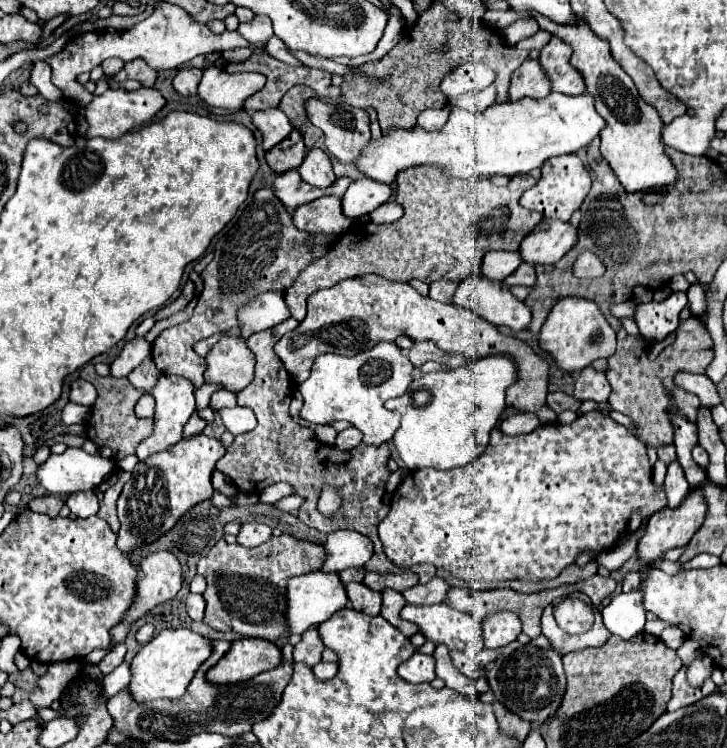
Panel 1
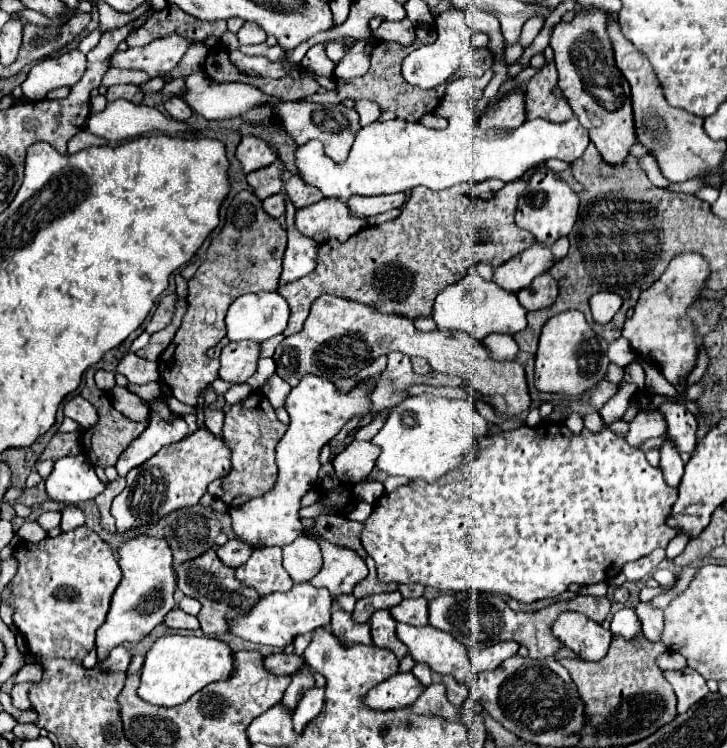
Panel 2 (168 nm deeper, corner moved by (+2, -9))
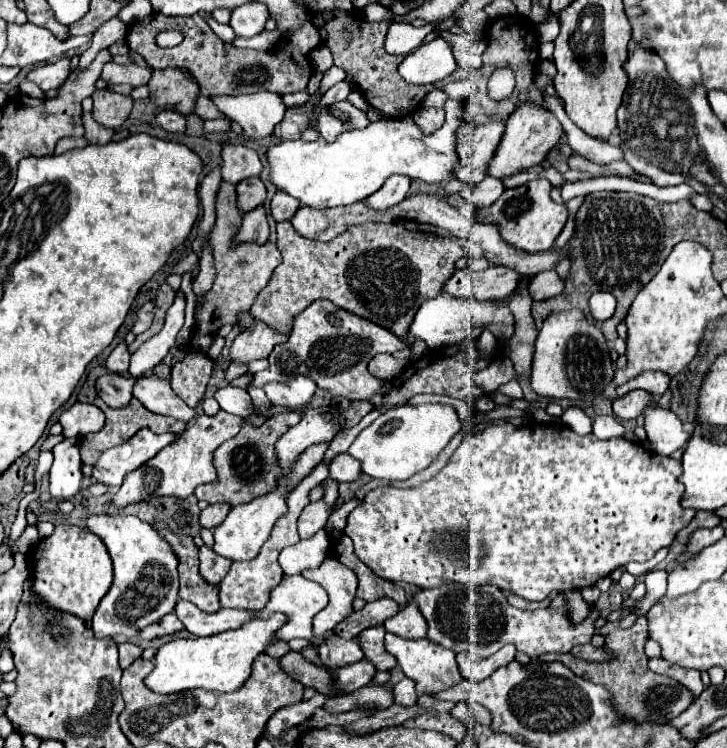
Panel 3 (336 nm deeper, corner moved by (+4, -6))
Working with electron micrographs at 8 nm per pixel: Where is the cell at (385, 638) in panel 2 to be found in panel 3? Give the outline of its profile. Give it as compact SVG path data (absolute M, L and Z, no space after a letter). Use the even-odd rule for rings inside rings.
M372 625L360 633L360 645L364 649L364 655L376 665L376 669L394 669L396 657L386 651L384 645L384 625Z

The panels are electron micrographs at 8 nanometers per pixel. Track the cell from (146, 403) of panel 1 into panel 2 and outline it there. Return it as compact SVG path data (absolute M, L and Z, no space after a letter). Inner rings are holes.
M114 386L110 390L110 398L112 398L114 408L118 412L122 412L124 416L128 416L130 420L136 420L136 422L146 420L146 416L148 416L148 404L142 398L138 398L136 394L132 394L128 388Z

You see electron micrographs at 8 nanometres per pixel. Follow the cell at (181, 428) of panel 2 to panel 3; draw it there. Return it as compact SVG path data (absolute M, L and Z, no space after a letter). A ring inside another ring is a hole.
M148 427L140 429L128 443L104 451L94 465L92 481L106 483L110 487L122 485L124 477L152 459L162 447L174 441L174 433L154 433Z

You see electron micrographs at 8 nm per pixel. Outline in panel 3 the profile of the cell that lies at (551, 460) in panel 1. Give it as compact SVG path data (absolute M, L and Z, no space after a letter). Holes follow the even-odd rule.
M506 421L500 425L488 425L484 431L466 435L462 445L448 459L446 467L436 477L422 483L420 487L398 489L392 485L384 485L370 491L364 497L362 505L358 505L348 515L344 533L348 533L348 537L354 541L354 553L360 557L360 561L366 563L378 577L384 577L388 581L412 583L419 590L440 587L444 583L454 583L454 581L464 583L464 585L494 585L494 587L500 587L502 591L514 593L528 601L544 601L554 591L562 593L562 591L570 591L578 587L580 589L590 587L598 579L610 575L614 569L624 567L630 561L644 563L652 559L658 549L670 547L676 533L684 529L696 515L694 509L684 509L680 505L680 497L684 493L684 485L678 479L680 475L682 475L680 461L672 457L656 457L642 443L626 441L624 437L600 441L592 433L576 435L570 427L560 425L560 423L536 423L536 425L516 427Z

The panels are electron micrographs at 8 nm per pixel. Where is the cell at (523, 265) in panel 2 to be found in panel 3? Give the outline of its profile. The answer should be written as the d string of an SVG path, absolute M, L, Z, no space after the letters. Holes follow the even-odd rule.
M490 265L484 271L472 271L462 269L456 271L448 283L444 285L444 291L454 297L472 297L472 299L504 299L518 289L520 275L514 269L502 267L502 265Z

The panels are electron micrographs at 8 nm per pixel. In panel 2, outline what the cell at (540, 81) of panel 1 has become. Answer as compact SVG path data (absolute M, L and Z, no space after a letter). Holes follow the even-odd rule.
M520 92L506 96L504 100L496 102L496 106L490 106L482 114L478 126L482 126L484 130L514 130L524 122L524 118L524 92Z

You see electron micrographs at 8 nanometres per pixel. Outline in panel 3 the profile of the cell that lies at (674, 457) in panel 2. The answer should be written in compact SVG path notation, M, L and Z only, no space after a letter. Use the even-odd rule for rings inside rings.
M650 403L644 409L644 429L648 433L650 447L660 457L670 457L690 439L690 433L684 431L682 421L670 409L662 409L656 403Z

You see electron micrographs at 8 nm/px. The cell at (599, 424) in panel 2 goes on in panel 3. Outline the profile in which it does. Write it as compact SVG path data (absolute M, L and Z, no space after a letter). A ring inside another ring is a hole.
M594 415L592 417L592 433L598 439L612 439L612 437L622 437L624 435L624 425L616 417L608 415Z

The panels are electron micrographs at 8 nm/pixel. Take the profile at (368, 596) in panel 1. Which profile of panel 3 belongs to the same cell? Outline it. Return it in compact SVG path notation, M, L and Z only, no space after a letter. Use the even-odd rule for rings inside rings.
M334 631L328 633L328 637L320 645L318 653L322 657L322 663L328 665L328 667L356 663L356 661L360 661L364 657L358 639L342 639Z

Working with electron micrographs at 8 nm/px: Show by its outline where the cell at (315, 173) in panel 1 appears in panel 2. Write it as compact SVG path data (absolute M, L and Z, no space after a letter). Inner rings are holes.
M290 176L284 190L288 200L294 204L294 208L306 208L322 200L322 194L316 188L310 188L308 184L304 184L298 176Z

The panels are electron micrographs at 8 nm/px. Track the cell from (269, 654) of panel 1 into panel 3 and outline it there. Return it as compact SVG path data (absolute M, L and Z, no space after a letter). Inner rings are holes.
M290 651L284 657L280 657L280 667L286 675L300 681L302 685L314 687L318 693L324 693L324 695L334 695L334 681L330 673L310 663L308 659L304 659L300 653Z

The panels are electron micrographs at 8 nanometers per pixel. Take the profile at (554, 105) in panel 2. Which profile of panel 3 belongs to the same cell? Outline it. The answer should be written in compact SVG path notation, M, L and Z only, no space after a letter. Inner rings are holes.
M524 103L508 117L508 129L504 131L500 149L496 151L496 159L492 159L492 169L488 173L492 177L502 179L518 173L520 169L542 163L546 153L560 141L560 137L562 137L562 125L548 107L536 103Z

